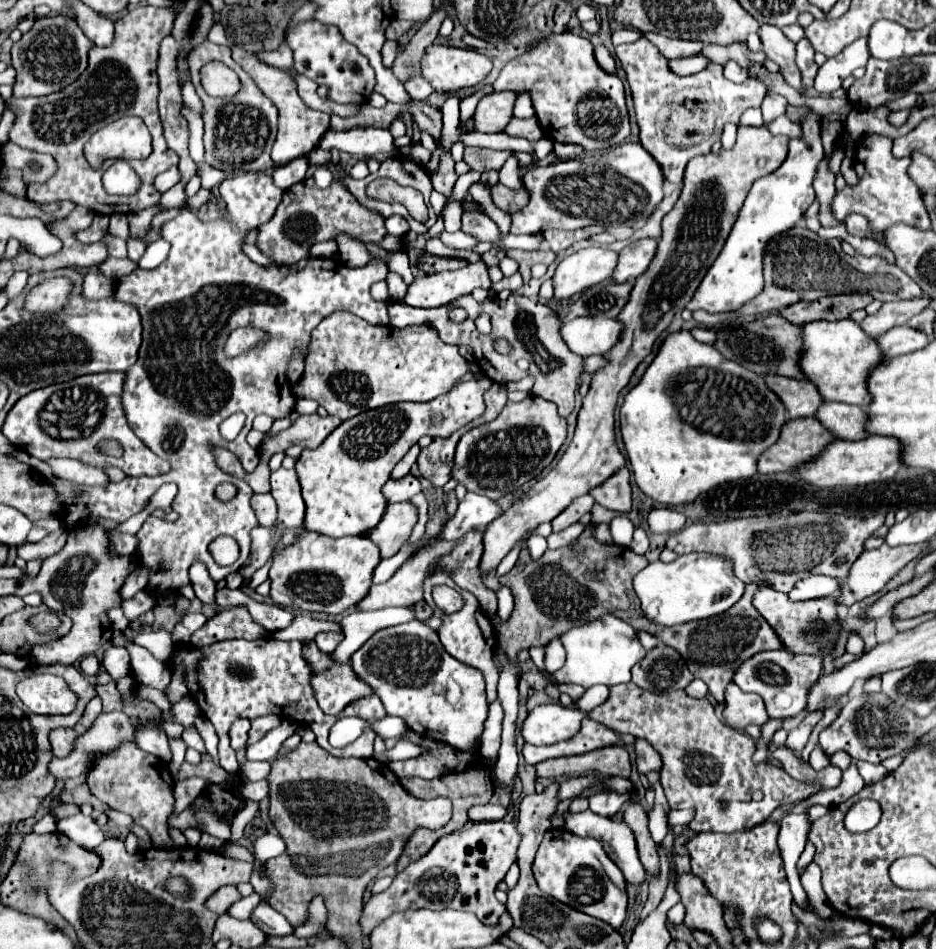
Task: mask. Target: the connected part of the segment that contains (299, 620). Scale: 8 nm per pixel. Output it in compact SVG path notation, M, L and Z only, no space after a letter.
M299 613L299 615L293 617L289 627L275 631L273 637L287 641L285 635L289 635L289 637L299 637L299 641L313 641L313 637L321 631L341 631L341 627L339 627L337 621L311 617L311 613Z

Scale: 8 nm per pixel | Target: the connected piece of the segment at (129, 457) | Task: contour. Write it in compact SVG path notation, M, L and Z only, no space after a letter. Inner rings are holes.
M95 373L95 375L75 377L67 383L55 383L55 385L31 391L27 397L21 397L15 403L15 409L11 409L11 413L7 413L3 435L17 449L41 461L47 461L51 457L67 457L67 459L77 459L85 465L99 467L99 469L113 465L123 469L129 477L163 475L169 469L167 461L157 457L127 425L123 405L121 405L123 381L125 381L125 373ZM101 439L119 441L125 449L123 457L115 459L115 457L101 455L97 451L97 443Z

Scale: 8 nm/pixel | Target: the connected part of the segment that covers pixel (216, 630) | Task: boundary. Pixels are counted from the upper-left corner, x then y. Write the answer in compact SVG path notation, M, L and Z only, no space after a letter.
M231 607L219 611L213 619L209 619L201 629L197 629L191 637L195 647L207 647L225 639L253 639L263 638L266 630L257 625L247 609Z

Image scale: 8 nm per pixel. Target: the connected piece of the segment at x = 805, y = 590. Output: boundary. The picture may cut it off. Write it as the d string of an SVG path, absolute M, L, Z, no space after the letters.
M813 575L813 577L799 581L799 585L791 589L789 599L807 601L807 599L819 599L819 597L837 597L839 589L841 589L839 579L829 577L829 575Z

